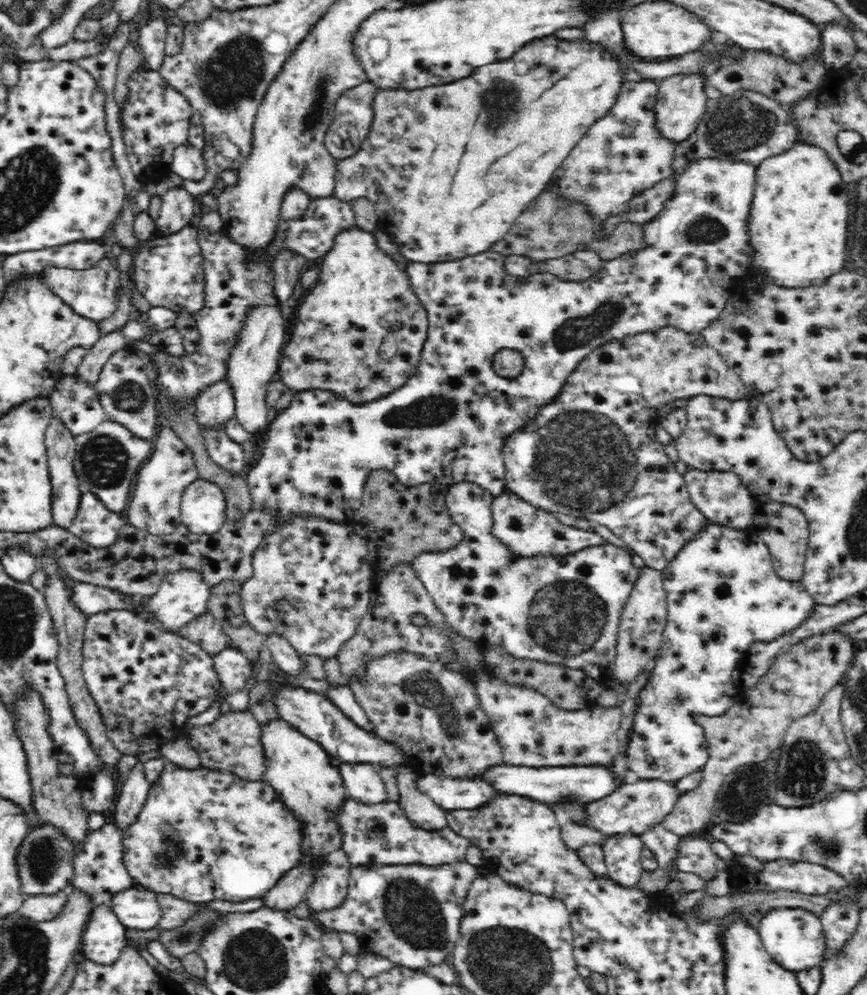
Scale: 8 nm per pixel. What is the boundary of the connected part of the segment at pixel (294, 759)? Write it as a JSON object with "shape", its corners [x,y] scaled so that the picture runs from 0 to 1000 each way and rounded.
{"shape":[[[330,725],[301,728],[301,734],[307,759],[304,784],[348,830],[345,868],[361,870],[361,883],[352,898],[353,911],[364,921],[392,913],[401,901],[404,876],[408,871],[394,851],[397,839],[390,824],[390,816],[403,802],[394,777],[390,770],[382,768],[384,762],[374,752]]]}

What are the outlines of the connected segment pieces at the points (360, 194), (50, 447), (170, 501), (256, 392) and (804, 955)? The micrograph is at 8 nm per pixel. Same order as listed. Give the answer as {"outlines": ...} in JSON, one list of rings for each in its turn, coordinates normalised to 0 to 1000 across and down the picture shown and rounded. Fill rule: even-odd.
{"outlines":[[[[640,35],[614,39],[597,49],[597,52],[584,60],[547,68],[542,76],[534,77],[517,84],[497,85],[480,90],[464,88],[436,88],[428,101],[429,125],[416,148],[398,160],[389,160],[385,174],[385,198],[401,203],[422,199],[433,204],[437,219],[437,229],[449,236],[458,246],[460,253],[471,262],[516,262],[537,256],[548,256],[563,252],[570,243],[579,241],[588,231],[592,223],[607,211],[623,194],[630,192],[638,181],[638,175],[648,167],[660,148],[676,135],[678,129],[705,108],[715,86],[721,81],[720,66],[700,54],[694,48],[685,50],[687,44],[662,40],[651,42]]],[[[61,419],[53,429],[52,448],[54,449],[54,465],[59,480],[59,523],[60,527],[73,532],[78,532],[80,527],[83,527],[95,495],[89,476],[84,470],[87,439],[69,419]]],[[[194,426],[186,428],[172,459],[158,474],[157,491],[144,511],[143,524],[175,538],[196,538],[209,527],[206,509],[211,492],[230,478],[217,449],[200,435]]],[[[322,301],[317,305],[295,305],[285,310],[276,324],[276,333],[269,338],[260,360],[257,384],[265,389],[270,399],[270,420],[288,436],[304,434],[311,424],[313,410],[308,408],[307,390],[322,372],[325,353],[331,344],[330,322],[325,318]]],[[[892,913],[872,929],[878,946],[894,968],[911,977],[934,975],[954,966],[953,938],[947,922],[927,913]]]]}

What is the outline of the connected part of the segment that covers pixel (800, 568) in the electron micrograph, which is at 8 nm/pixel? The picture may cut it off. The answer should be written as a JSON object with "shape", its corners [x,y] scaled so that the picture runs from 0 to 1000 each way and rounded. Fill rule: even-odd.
{"shape":[[[890,505],[871,506],[869,527],[865,529],[888,555],[889,568],[902,583],[922,584],[926,581],[933,551],[933,523],[919,510]]]}

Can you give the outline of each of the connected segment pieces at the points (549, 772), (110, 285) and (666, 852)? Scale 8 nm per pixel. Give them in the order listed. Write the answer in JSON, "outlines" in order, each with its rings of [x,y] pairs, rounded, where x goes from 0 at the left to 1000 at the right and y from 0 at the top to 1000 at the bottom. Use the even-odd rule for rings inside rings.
{"outlines":[[[[576,768],[559,772],[547,782],[559,784],[566,792],[573,796],[585,799],[594,798],[608,800],[627,808],[637,808],[663,803],[669,801],[669,805],[683,806],[702,799],[713,786],[708,784],[707,778],[700,773],[701,770],[655,770],[655,772],[632,772],[632,771],[599,771],[597,769]]],[[[125,257],[112,263],[111,267],[100,270],[54,267],[47,271],[44,278],[61,295],[67,297],[76,308],[83,310],[88,316],[113,324],[131,318],[131,313],[136,310],[135,292],[141,287],[138,275],[140,273],[129,264],[129,257]]],[[[766,828],[750,832],[747,836],[737,839],[744,848],[745,858],[754,860],[761,872],[768,872],[773,878],[780,878],[780,862],[787,841],[768,834]]]]}

